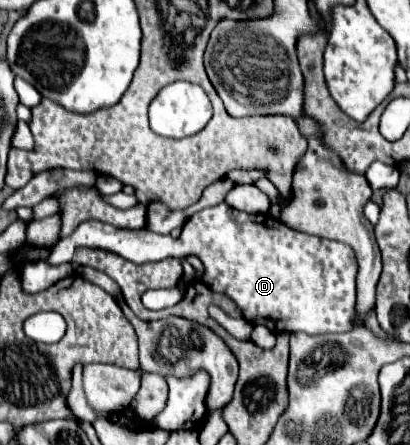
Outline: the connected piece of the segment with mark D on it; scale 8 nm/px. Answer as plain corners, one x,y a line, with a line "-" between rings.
225,203
207,207
207,209
191,215
185,221
179,239
173,239
171,235
157,235
145,227
131,231
131,229
119,229
119,227
107,225
103,221
89,219
89,221
79,223
71,235
57,241
47,263
51,263
51,265
67,263
67,261
71,261
71,255
79,247
111,251
133,263
155,263
155,261
163,261
169,257
185,259
189,255
195,255
205,265
203,283
209,285
211,291
227,295
237,305
237,309
243,313
243,319
247,319
251,325
265,325
275,335
277,333
307,333
307,335
345,333
345,329
353,327
355,275
357,275
355,253
351,249
347,249
345,243
299,233
299,231
287,227
285,223
277,221
269,213
249,215
249,213
229,207

